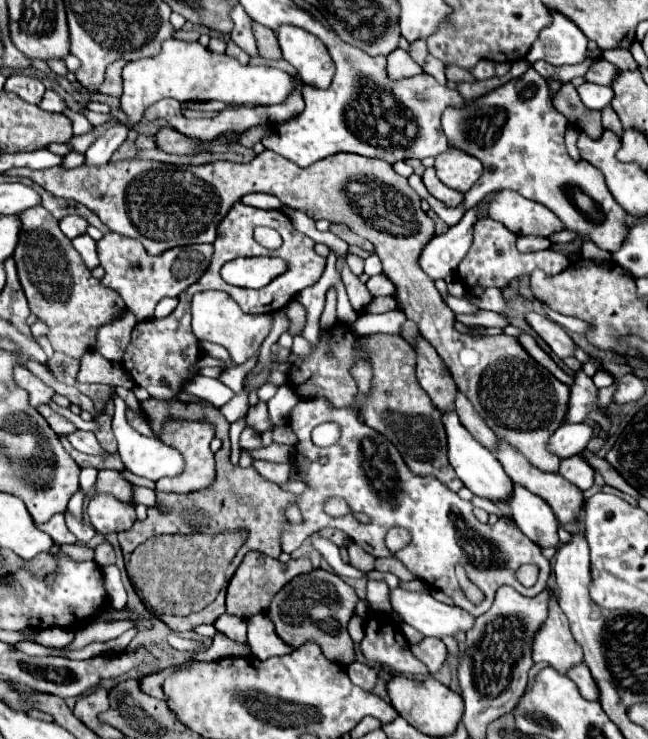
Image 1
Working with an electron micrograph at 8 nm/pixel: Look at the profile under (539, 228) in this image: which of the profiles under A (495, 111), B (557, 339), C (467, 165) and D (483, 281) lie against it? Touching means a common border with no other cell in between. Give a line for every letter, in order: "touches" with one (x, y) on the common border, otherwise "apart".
A: touches (536, 202)
B: apart
C: apart
D: touches (503, 224)

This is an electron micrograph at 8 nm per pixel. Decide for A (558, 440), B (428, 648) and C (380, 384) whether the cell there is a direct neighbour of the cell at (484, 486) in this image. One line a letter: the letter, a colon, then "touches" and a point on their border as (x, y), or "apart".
A: apart
B: apart
C: touches (447, 451)

